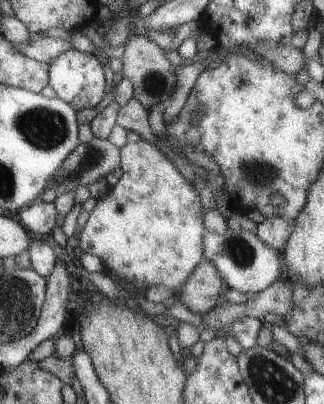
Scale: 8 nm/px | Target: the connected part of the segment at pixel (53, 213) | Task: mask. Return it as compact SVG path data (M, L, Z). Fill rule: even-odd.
M43 197L22 208L18 217L30 234L47 238L56 227L58 214L55 206L53 198Z

